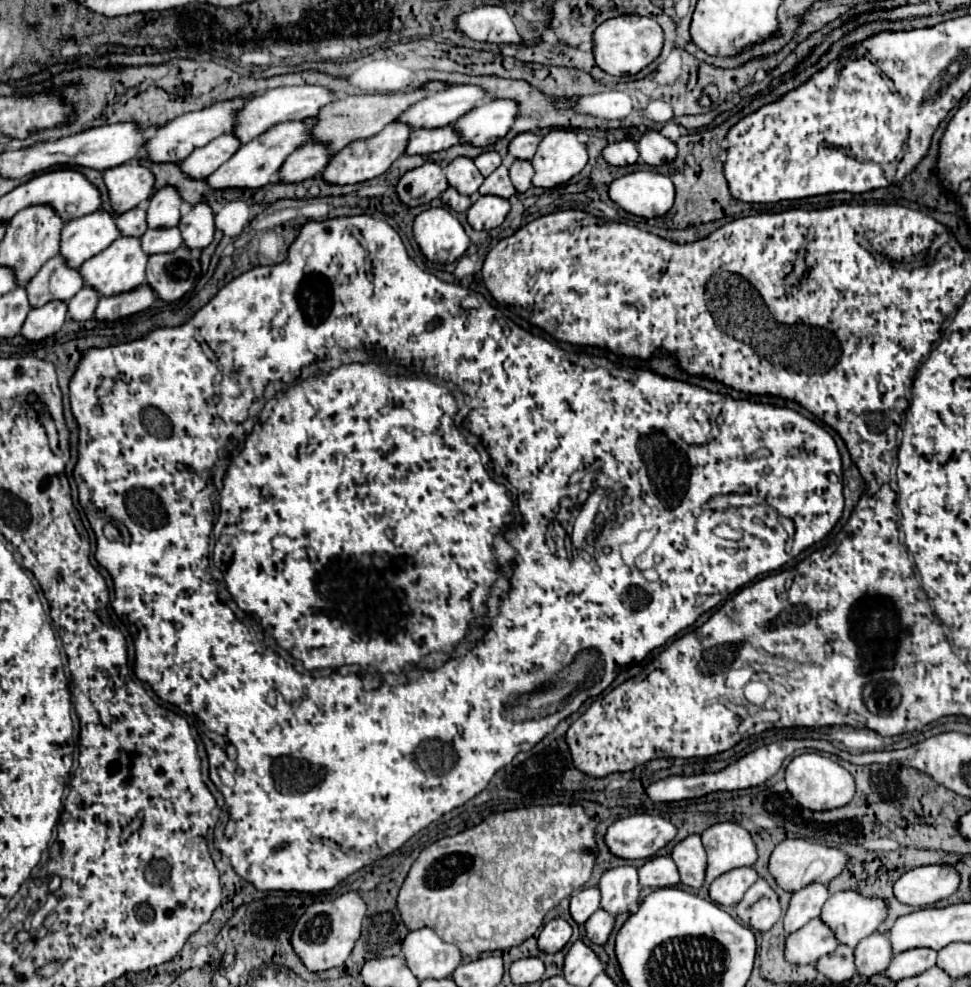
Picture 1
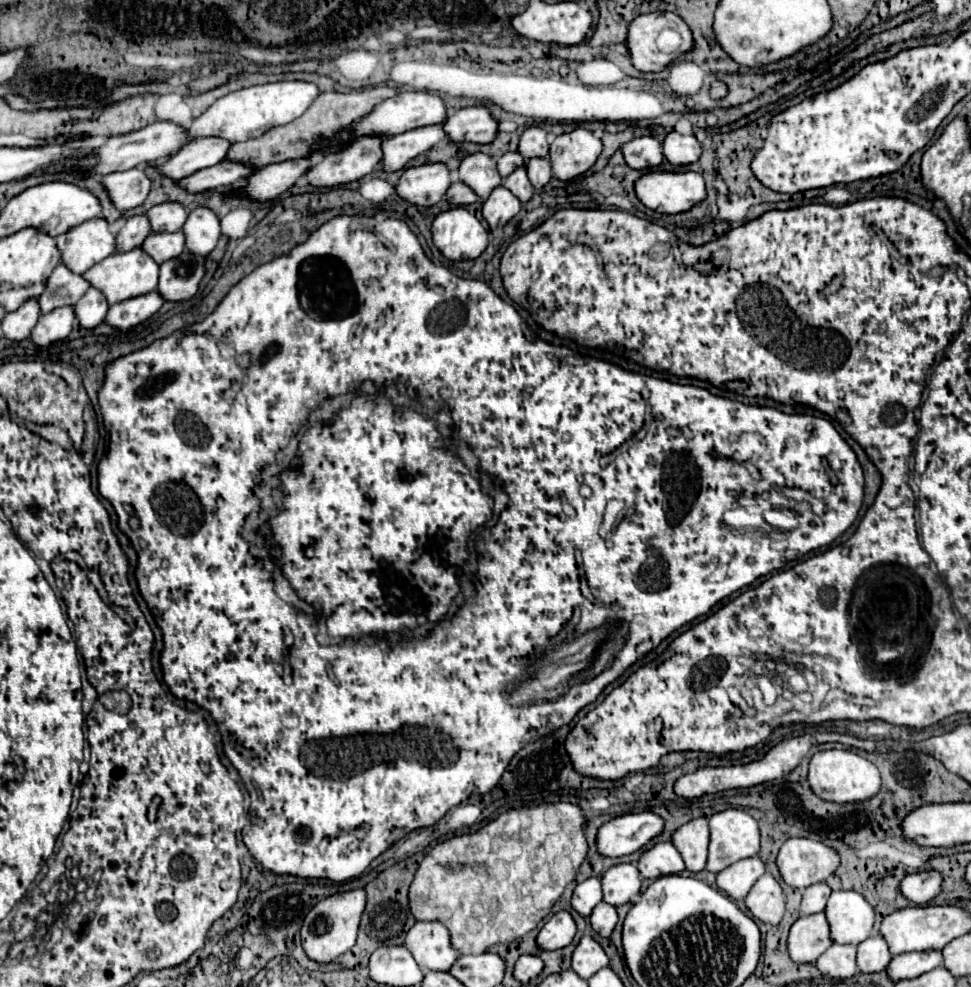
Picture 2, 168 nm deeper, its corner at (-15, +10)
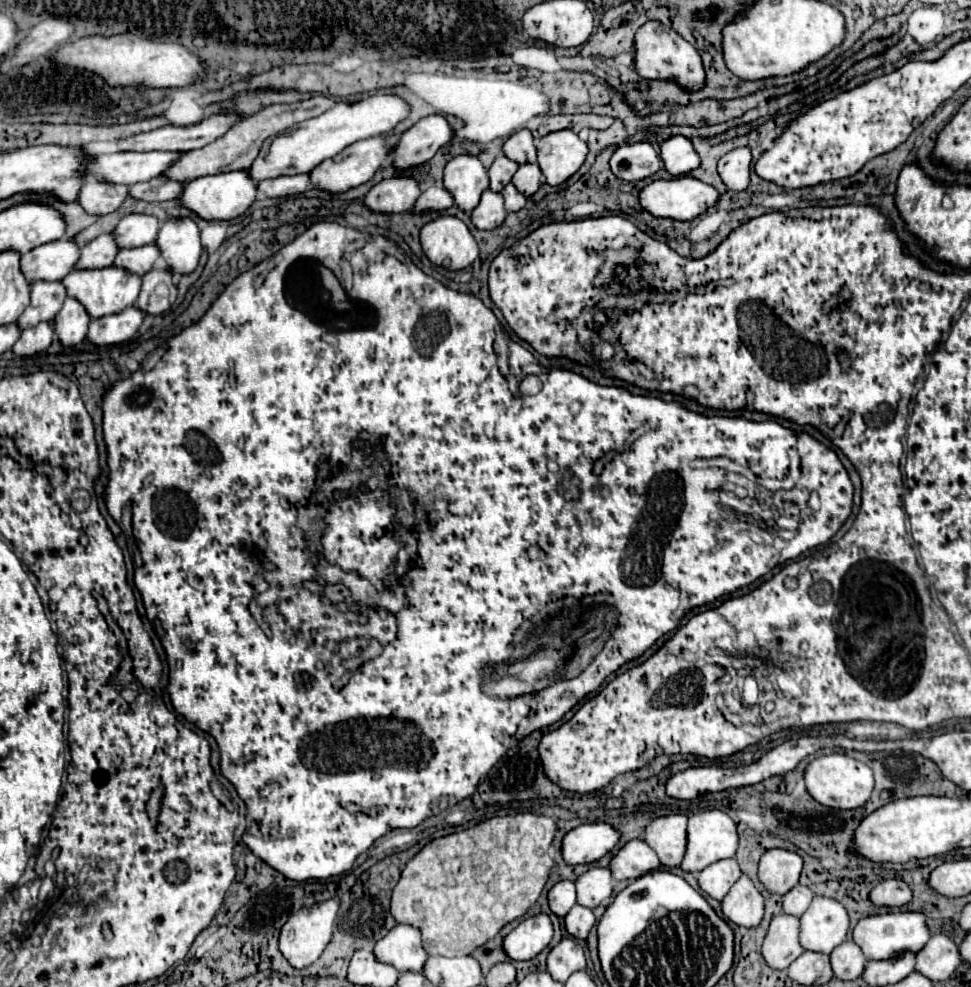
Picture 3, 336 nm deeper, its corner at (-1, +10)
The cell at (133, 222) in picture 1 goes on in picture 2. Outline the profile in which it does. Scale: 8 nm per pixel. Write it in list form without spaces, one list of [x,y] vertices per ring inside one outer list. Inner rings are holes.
[[[146,214],[130,216],[126,220],[126,224],[122,226],[122,230],[118,232],[118,236],[116,236],[118,252],[126,252],[126,250],[132,250],[132,248],[140,246],[150,232],[152,232],[152,226],[148,224],[148,216]]]

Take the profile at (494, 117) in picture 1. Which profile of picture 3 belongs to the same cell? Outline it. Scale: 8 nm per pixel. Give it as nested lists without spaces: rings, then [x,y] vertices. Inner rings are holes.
[[[440,114],[426,116],[416,122],[412,128],[402,132],[398,144],[394,144],[392,164],[398,170],[406,170],[412,166],[420,166],[428,162],[438,148],[452,140],[452,128],[448,126],[446,118]]]

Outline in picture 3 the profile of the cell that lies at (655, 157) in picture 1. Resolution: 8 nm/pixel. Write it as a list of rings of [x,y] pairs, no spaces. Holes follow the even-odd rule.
[[[672,136],[662,144],[660,158],[672,176],[684,176],[700,166],[700,156],[696,154],[692,142],[684,136]]]

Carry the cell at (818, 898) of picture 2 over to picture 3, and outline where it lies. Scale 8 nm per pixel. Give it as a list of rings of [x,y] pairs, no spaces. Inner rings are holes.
[[[794,886],[788,894],[784,894],[784,914],[790,916],[802,916],[806,908],[810,906],[814,898],[814,892],[808,886]]]

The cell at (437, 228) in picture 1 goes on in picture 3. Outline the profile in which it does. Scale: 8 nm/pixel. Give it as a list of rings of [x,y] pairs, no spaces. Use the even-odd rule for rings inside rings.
[[[440,216],[428,222],[420,232],[420,242],[428,260],[446,270],[462,270],[480,254],[468,226],[456,216]]]

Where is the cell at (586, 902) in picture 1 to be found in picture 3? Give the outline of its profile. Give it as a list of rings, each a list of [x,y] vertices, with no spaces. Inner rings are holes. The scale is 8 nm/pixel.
[[[564,880],[564,882],[558,882],[558,884],[554,884],[550,888],[550,892],[548,892],[548,906],[550,906],[550,910],[556,916],[564,918],[574,904],[576,904],[576,888],[574,888],[574,882]]]

